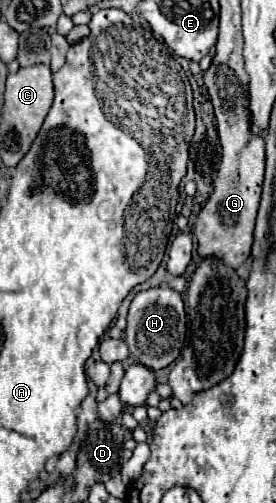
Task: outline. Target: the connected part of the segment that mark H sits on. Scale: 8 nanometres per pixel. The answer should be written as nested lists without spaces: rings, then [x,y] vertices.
[[[151,287],[147,291],[139,291],[129,307],[125,343],[131,355],[153,371],[171,365],[179,357],[181,347],[185,343],[183,297],[171,287]]]

